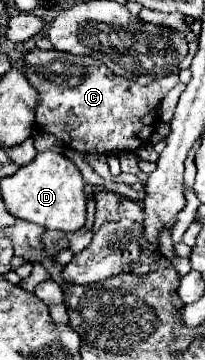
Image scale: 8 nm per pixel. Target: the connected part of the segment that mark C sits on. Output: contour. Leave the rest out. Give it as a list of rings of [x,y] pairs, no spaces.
[[[33,49],[25,53],[23,73],[39,91],[39,107],[35,107],[37,125],[81,153],[137,151],[155,131],[159,101],[179,83],[178,75],[168,74],[141,87],[135,81],[113,77],[109,67],[91,57],[57,49]]]

